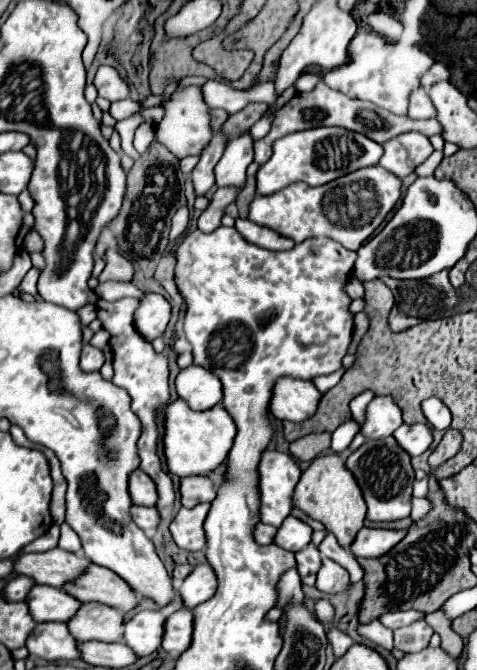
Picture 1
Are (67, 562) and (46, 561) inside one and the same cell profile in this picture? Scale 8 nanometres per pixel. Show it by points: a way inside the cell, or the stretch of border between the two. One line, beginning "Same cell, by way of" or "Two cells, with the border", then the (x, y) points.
Same cell, by way of (56, 558)

